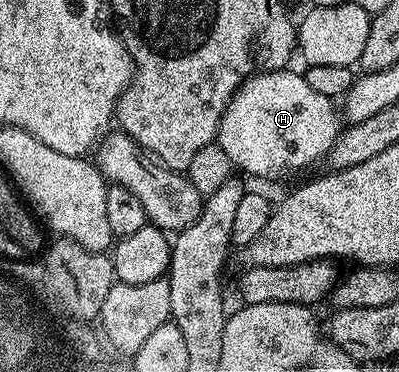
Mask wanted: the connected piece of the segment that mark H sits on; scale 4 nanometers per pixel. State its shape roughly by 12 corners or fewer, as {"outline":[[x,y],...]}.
{"outline":[[298,71],[252,75],[217,142],[238,171],[285,176],[339,137],[336,101]]}

